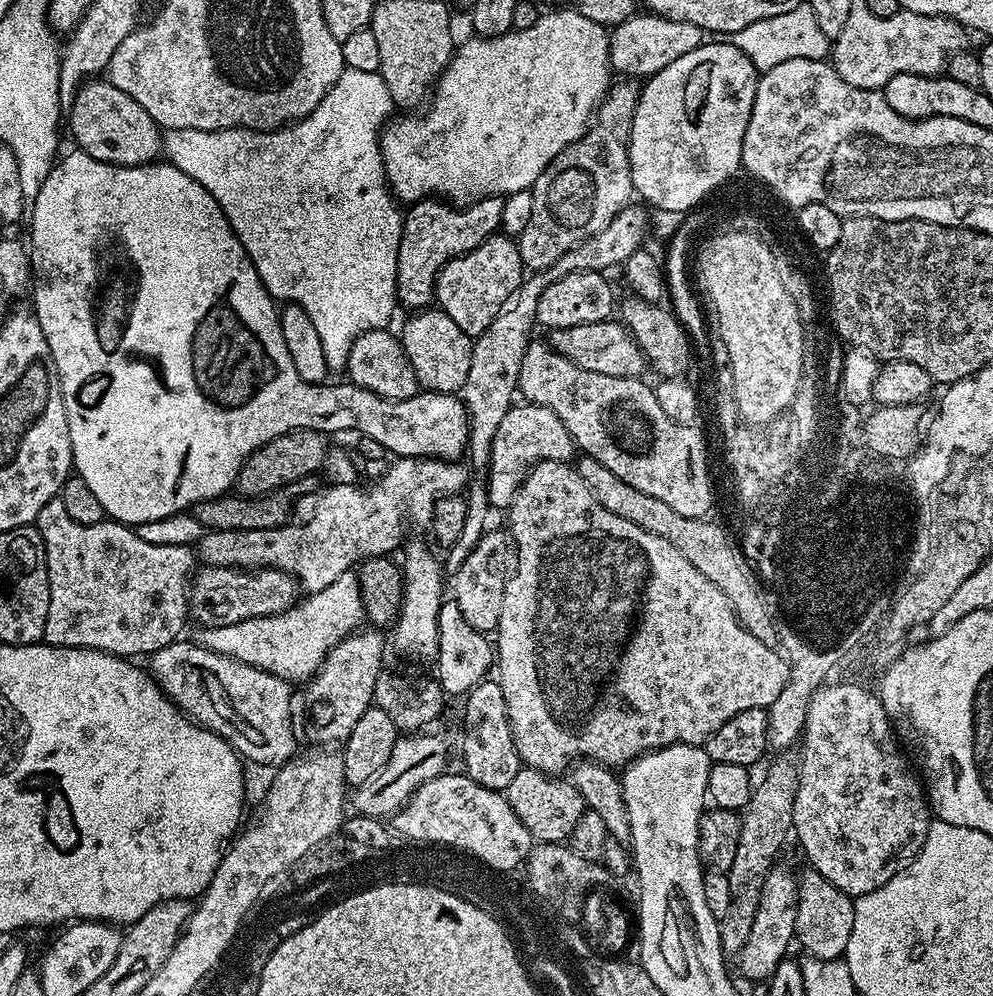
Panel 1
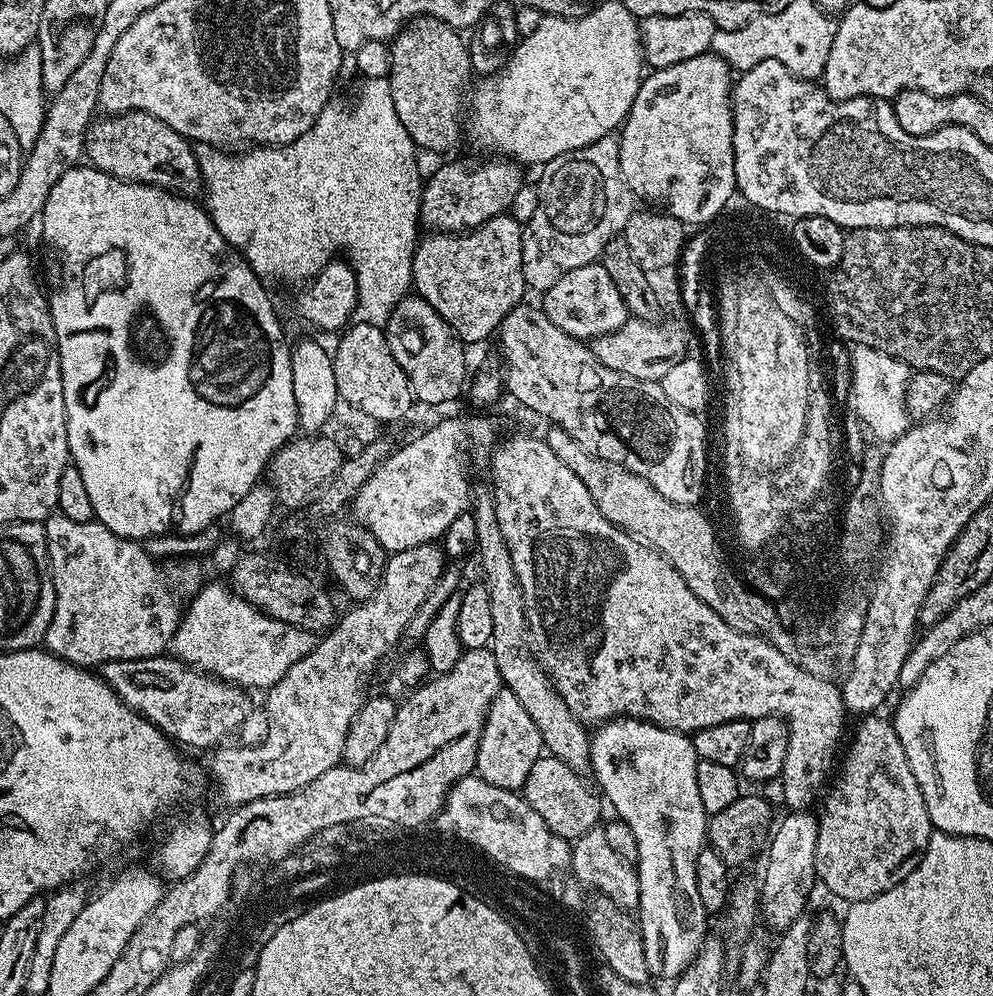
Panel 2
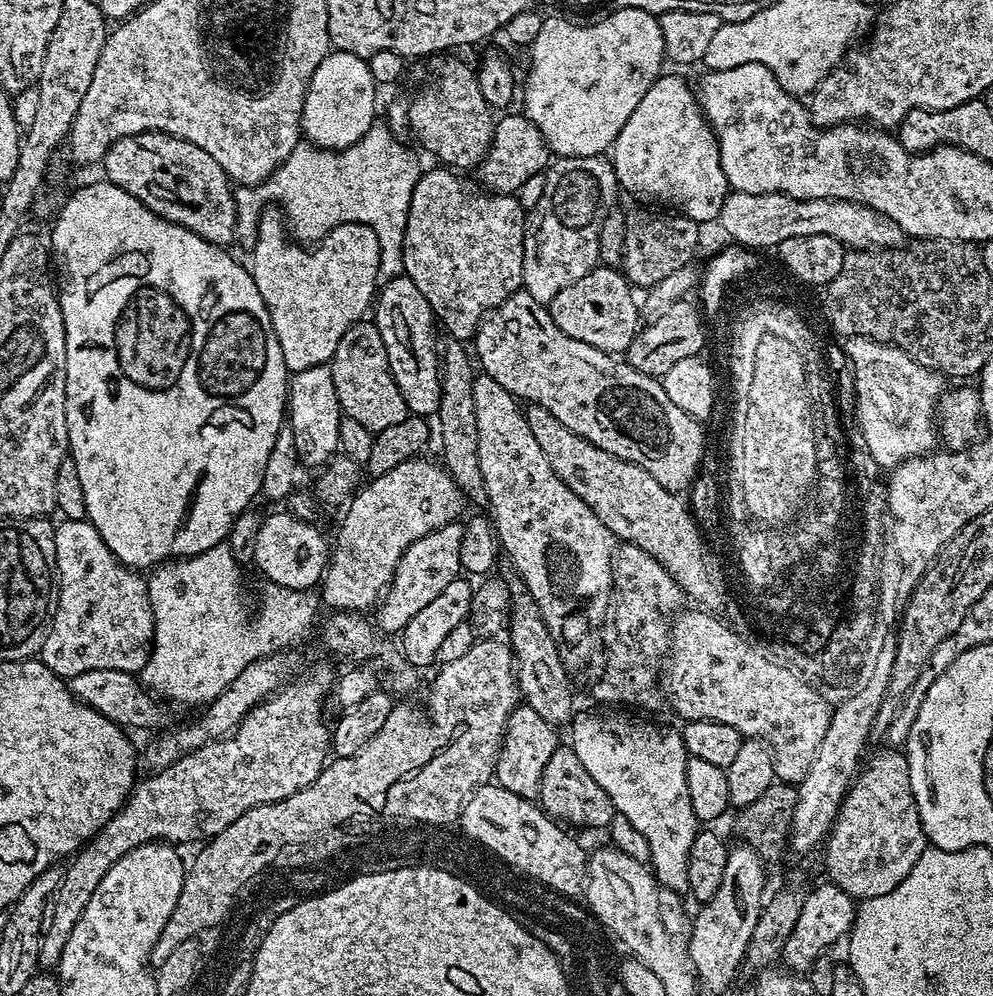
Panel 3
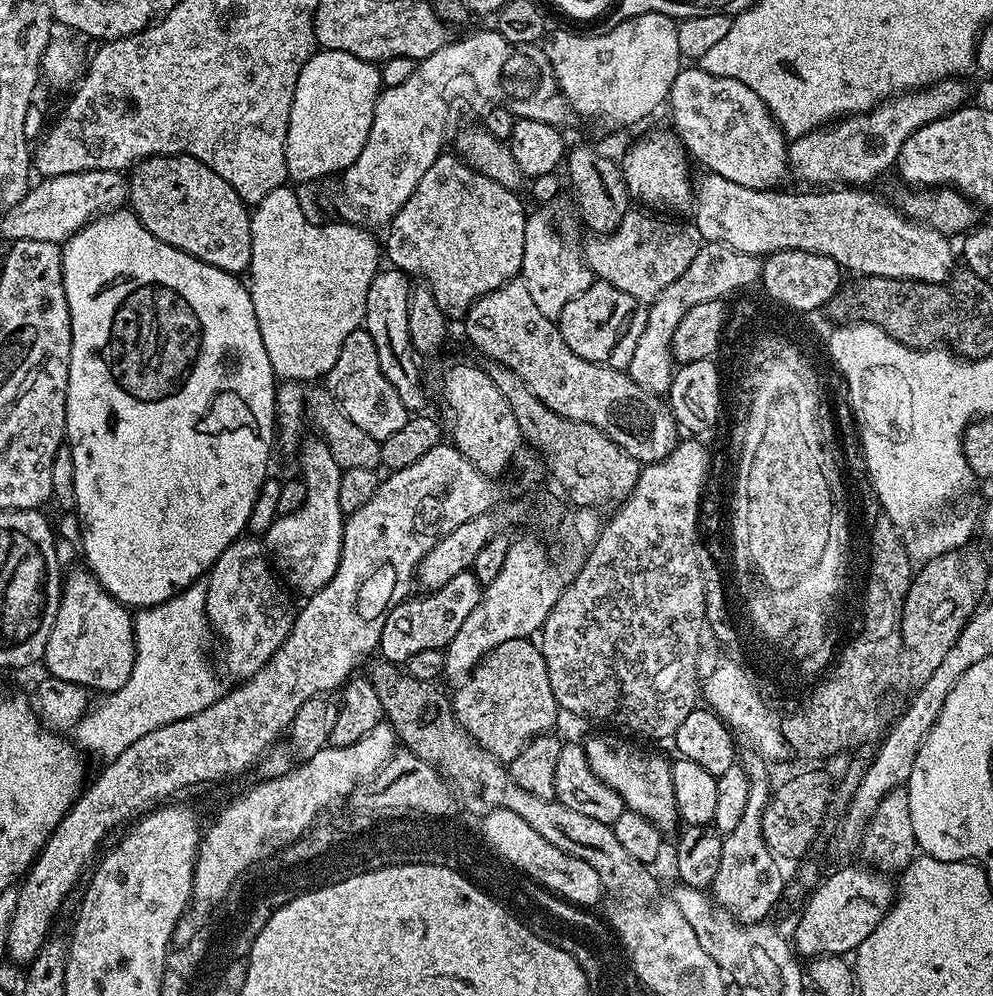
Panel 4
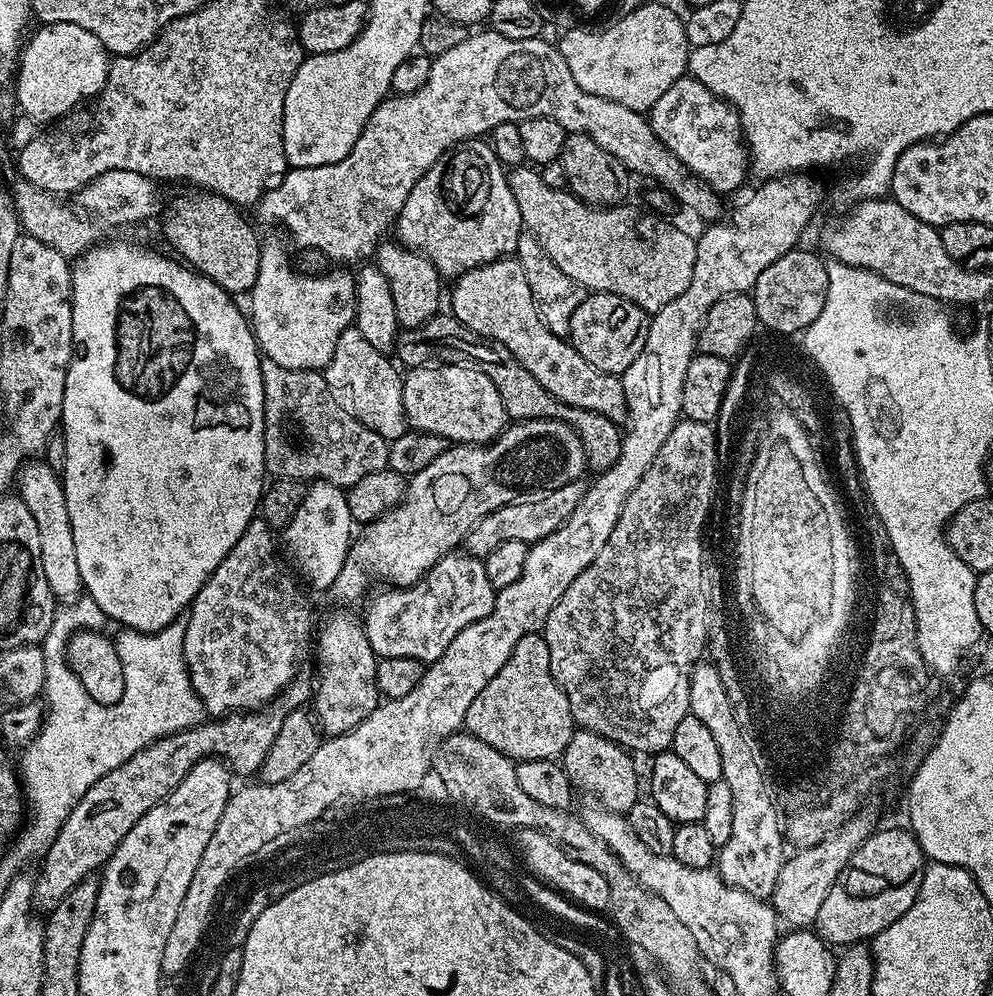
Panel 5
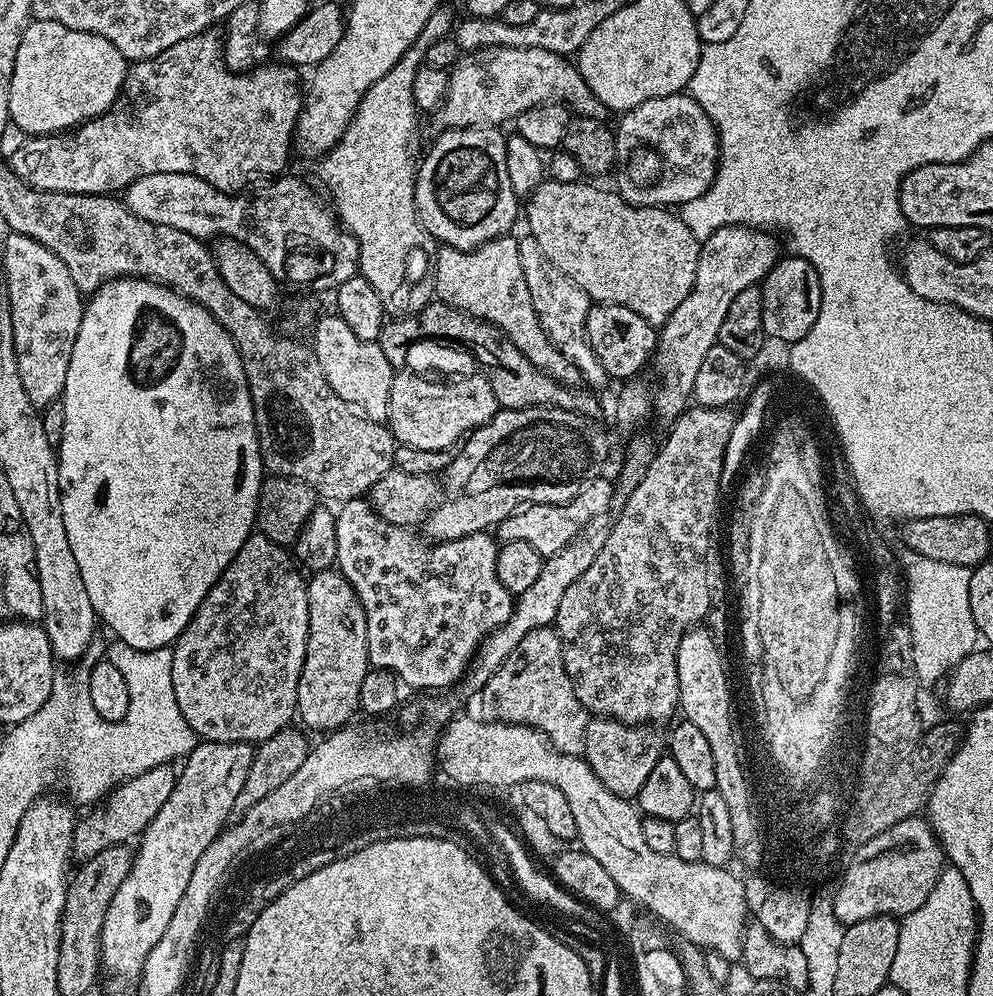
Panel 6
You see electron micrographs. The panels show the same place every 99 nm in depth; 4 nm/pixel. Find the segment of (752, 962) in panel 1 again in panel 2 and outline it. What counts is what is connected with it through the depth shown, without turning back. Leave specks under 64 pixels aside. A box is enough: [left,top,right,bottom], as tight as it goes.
[759,810,818,932]

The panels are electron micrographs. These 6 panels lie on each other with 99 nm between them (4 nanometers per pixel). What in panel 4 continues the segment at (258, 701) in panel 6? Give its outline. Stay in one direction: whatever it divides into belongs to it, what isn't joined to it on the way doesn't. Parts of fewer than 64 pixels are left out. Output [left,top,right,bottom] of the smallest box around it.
[206,536,297,681]

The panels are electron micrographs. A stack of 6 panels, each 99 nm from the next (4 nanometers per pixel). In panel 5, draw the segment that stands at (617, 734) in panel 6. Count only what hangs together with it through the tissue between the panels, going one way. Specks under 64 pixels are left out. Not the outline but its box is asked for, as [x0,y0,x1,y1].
[562,728,642,814]

